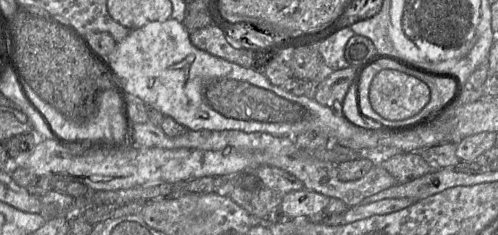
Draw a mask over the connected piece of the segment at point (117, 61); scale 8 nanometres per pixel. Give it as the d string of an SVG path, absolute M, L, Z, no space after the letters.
M173 18L150 22L130 30L105 58L121 92L141 99L146 105L154 107L164 116L173 118L188 130L266 132L290 138L306 131L315 131L324 133L332 143L350 138L354 133L354 125L337 108L319 104L312 95L296 96L273 85L260 68L245 68L196 48L190 41L190 32Z

